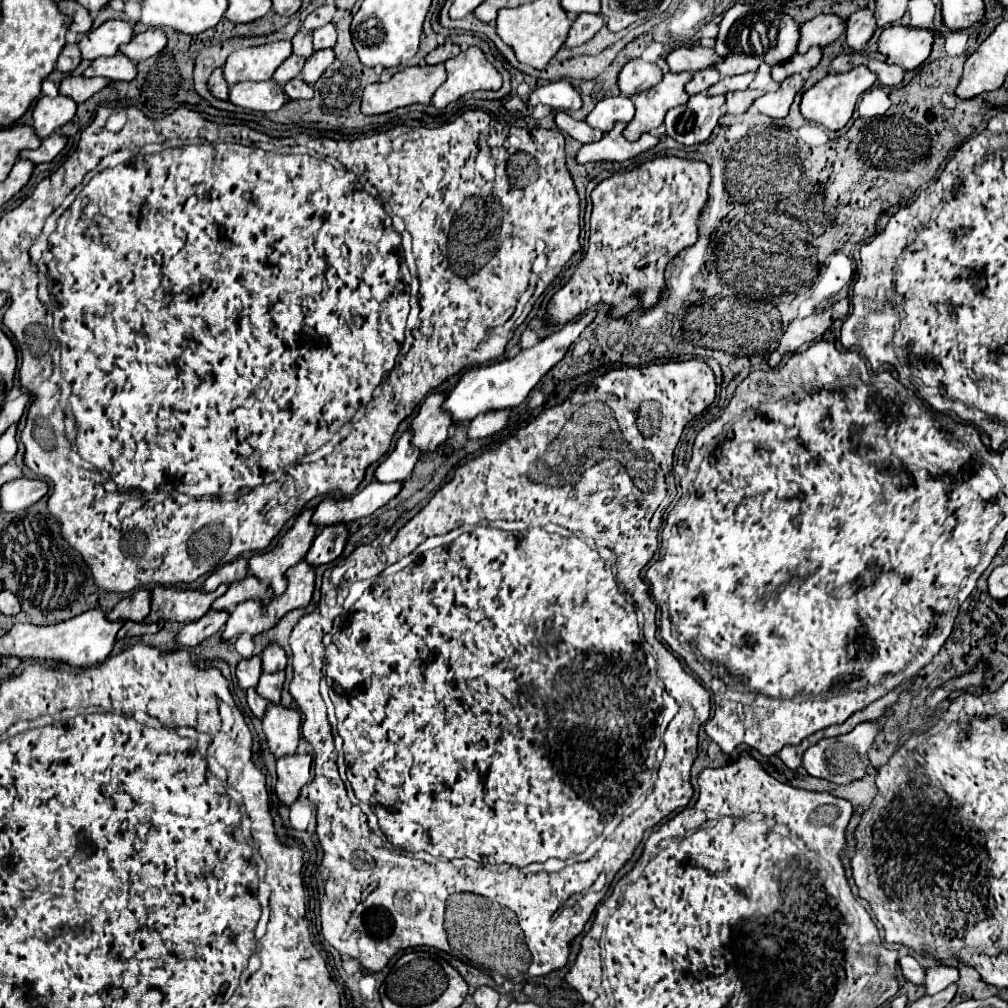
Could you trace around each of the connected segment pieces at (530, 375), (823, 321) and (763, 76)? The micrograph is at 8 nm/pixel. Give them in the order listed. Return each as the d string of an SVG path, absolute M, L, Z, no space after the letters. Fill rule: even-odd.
M589 310L587 314L583 314L581 318L565 324L559 332L549 334L547 338L539 340L533 348L529 350L521 350L515 358L497 362L497 364L489 364L489 366L477 366L477 368L469 368L457 382L457 386L449 392L447 400L443 402L443 410L447 414L451 414L451 420L457 422L471 422L473 418L477 418L479 414L487 414L487 412L497 412L497 410L511 410L515 406L519 406L529 392L537 386L537 382L565 356L567 348L577 340L577 336L591 324L591 320L595 318L595 312Z
M843 298L835 302L831 308L819 314L811 314L801 320L793 320L787 330L783 332L779 340L779 348L769 356L769 366L777 366L785 354L799 350L803 344L809 344L811 340L817 340L825 334L825 330L837 320L847 316L849 312L849 298Z
M761 64L761 66L757 68L757 72L755 72L755 80L751 82L749 88L757 88L757 90L763 90L763 92L773 92L773 90L777 90L779 84L771 78L769 72L771 72L771 66Z

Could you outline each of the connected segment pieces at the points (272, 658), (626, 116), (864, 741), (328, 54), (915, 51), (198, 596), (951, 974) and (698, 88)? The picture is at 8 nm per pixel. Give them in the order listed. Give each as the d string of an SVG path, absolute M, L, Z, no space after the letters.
M269 644L263 650L261 660L263 660L263 670L265 672L277 672L277 670L285 670L287 654L285 654L285 650L279 644Z
M615 96L615 98L605 98L597 102L597 106L589 112L585 122L601 132L609 132L613 128L613 122L629 122L635 114L633 102L627 96Z
M861 722L859 726L855 726L849 734L843 736L835 736L835 738L823 738L817 744L813 744L809 750L805 750L803 754L803 766L807 768L807 772L815 778L825 778L829 782L835 784L849 784L853 780L859 780L865 776L867 768L869 768L869 748L873 748L877 734L883 732L883 722Z
M325 48L325 50L317 50L313 52L313 56L305 62L301 78L309 84L317 82L317 78L327 70L327 66L333 62L333 48Z
M889 26L879 36L877 52L885 54L889 64L899 64L905 70L915 70L931 54L931 44L933 44L931 30Z
M219 586L215 592L201 590L177 590L177 588L153 588L151 592L151 612L147 622L155 620L175 620L181 624L195 622L203 618L211 604L225 594L227 586Z
M933 964L927 968L927 978L925 978L925 986L927 986L927 994L935 994L945 990L951 982L959 980L959 970L955 966L949 964Z
M705 68L701 72L695 72L693 78L685 84L685 90L689 96L693 94L699 94L699 92L705 92L709 86L713 86L717 80L719 80L719 72L713 70L713 68Z

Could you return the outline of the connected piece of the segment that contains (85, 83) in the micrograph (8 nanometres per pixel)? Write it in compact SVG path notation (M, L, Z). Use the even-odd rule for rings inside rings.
M67 76L59 86L59 94L73 98L77 104L91 98L103 86L107 86L107 78L85 78L85 76Z

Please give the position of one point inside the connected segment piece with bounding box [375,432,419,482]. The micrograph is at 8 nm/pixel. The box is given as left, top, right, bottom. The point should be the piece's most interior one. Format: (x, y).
(397, 467)

